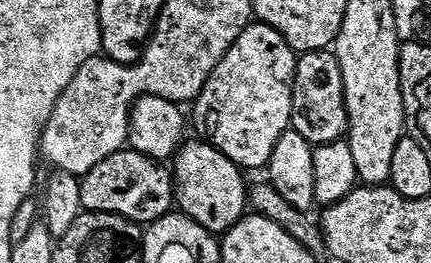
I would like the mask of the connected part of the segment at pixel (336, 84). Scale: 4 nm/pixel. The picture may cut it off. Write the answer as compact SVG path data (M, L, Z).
M321 49L303 53L298 57L292 91L292 119L290 127L312 146L341 141L347 136L350 124L344 95L344 79L340 75L340 63L333 52Z

